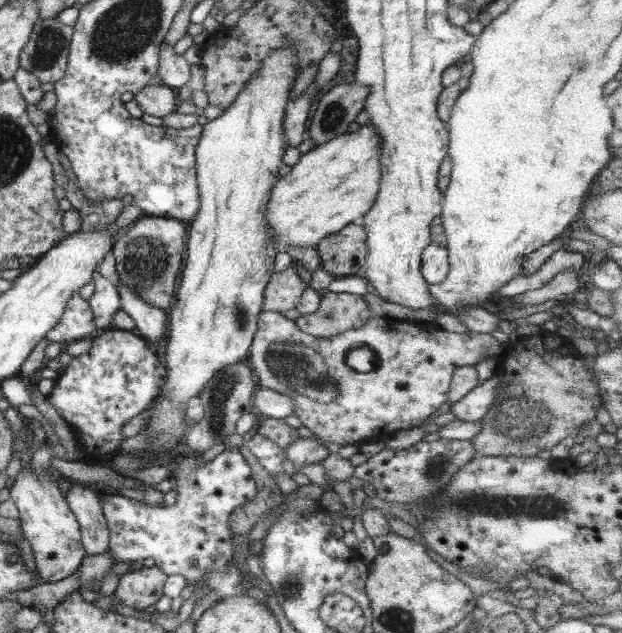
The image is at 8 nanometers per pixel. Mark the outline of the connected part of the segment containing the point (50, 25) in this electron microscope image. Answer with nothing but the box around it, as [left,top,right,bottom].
[19,17,74,83]

